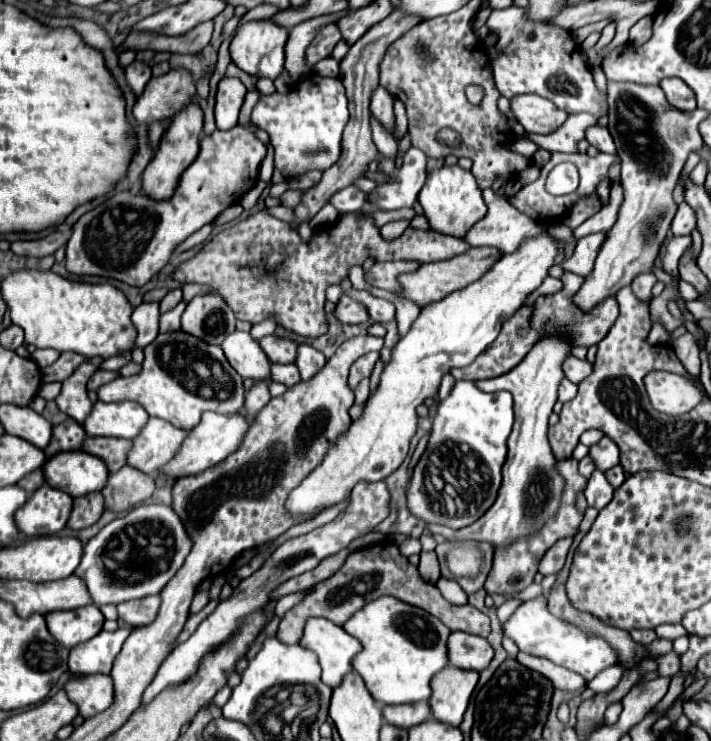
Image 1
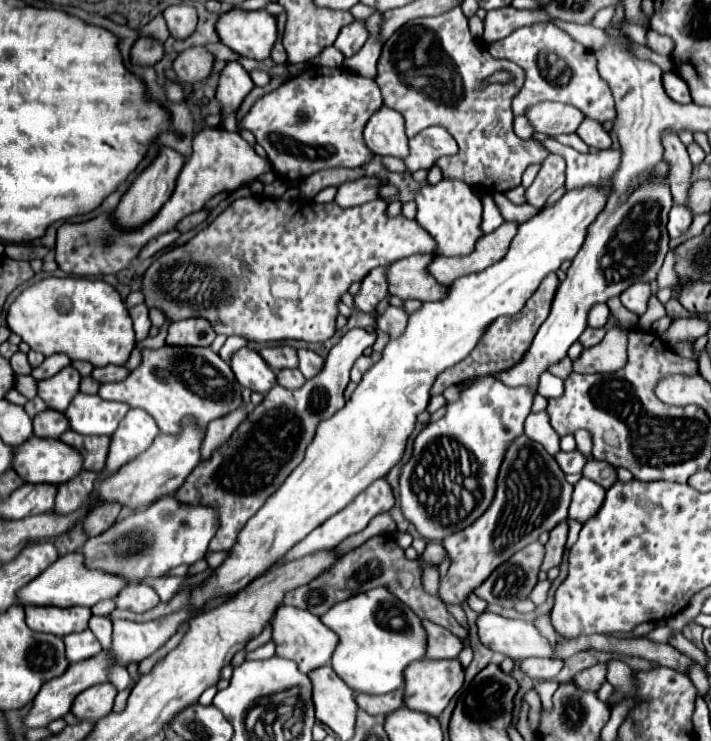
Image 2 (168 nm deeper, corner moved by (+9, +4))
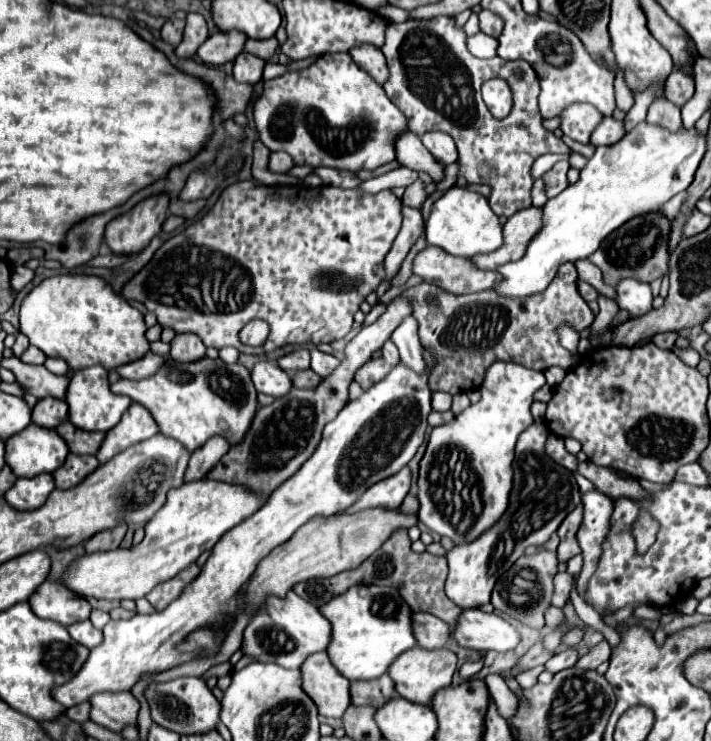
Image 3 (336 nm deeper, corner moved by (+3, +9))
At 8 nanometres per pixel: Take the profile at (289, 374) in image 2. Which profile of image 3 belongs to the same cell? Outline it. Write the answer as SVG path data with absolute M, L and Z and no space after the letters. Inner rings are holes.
M307 369L307 371L297 371L291 379L293 379L293 385L297 389L315 389L319 385L319 379L321 377L315 371Z

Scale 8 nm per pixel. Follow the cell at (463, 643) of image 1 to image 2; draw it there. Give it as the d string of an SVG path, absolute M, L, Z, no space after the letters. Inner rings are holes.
M423 622L427 630L427 658L429 660L451 660L459 658L461 650L465 648L465 642L445 630L443 626L437 626L433 622Z

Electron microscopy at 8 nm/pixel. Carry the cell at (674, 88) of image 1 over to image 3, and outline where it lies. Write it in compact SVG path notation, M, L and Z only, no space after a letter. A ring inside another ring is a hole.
M673 69L671 75L667 77L667 83L665 83L665 89L667 89L667 99L671 103L675 103L677 107L685 105L689 101L689 97L693 97L693 77L679 71L679 69Z

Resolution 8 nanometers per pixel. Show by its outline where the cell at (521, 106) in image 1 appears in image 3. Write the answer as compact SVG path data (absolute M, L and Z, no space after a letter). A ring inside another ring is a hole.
M575 103L561 113L561 131L579 143L589 143L589 137L601 119L603 115L593 105Z

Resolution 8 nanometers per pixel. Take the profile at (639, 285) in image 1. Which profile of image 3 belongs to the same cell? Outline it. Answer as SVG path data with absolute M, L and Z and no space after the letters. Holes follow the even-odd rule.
M619 281L619 285L615 287L615 293L617 293L615 303L619 311L625 311L629 319L649 313L653 303L649 285L643 285L641 281Z

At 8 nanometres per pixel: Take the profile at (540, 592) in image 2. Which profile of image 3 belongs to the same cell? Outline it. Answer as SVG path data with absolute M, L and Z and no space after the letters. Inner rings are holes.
M557 573L555 577L555 595L553 595L553 605L555 607L565 607L565 603L569 601L569 595L571 595L571 589L573 589L573 581L575 577L569 575L569 573Z

